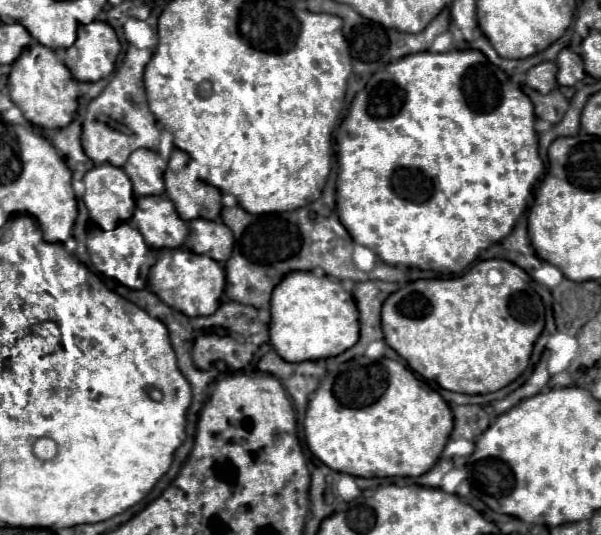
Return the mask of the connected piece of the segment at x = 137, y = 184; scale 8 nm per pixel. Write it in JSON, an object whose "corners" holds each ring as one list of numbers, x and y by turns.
{"corners":[[134,150,124,166,124,172,132,180,132,190,136,196,162,194,164,192,164,170,166,160,154,150]]}

